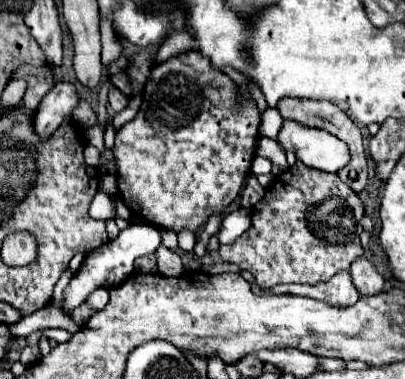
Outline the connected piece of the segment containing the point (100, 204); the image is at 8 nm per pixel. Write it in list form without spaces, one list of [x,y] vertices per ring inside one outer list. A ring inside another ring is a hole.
[[[98,191],[98,193],[94,195],[92,205],[90,205],[90,217],[100,219],[100,221],[106,221],[106,219],[114,217],[112,201],[110,201],[110,197],[108,197],[104,191]]]

